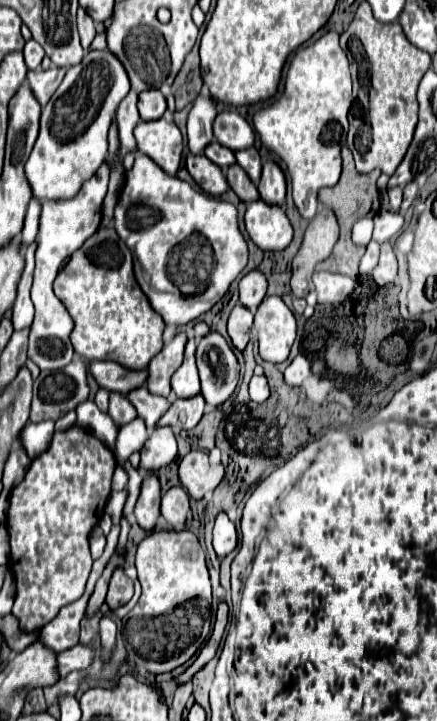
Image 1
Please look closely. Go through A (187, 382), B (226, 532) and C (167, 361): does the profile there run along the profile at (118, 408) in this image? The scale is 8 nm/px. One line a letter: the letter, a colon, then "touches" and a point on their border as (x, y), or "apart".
A: apart
B: apart
C: apart

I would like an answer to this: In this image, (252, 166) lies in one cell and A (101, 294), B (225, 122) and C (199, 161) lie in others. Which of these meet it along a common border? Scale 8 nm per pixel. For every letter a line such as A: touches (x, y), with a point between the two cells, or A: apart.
A: apart
B: touches (243, 148)
C: apart

